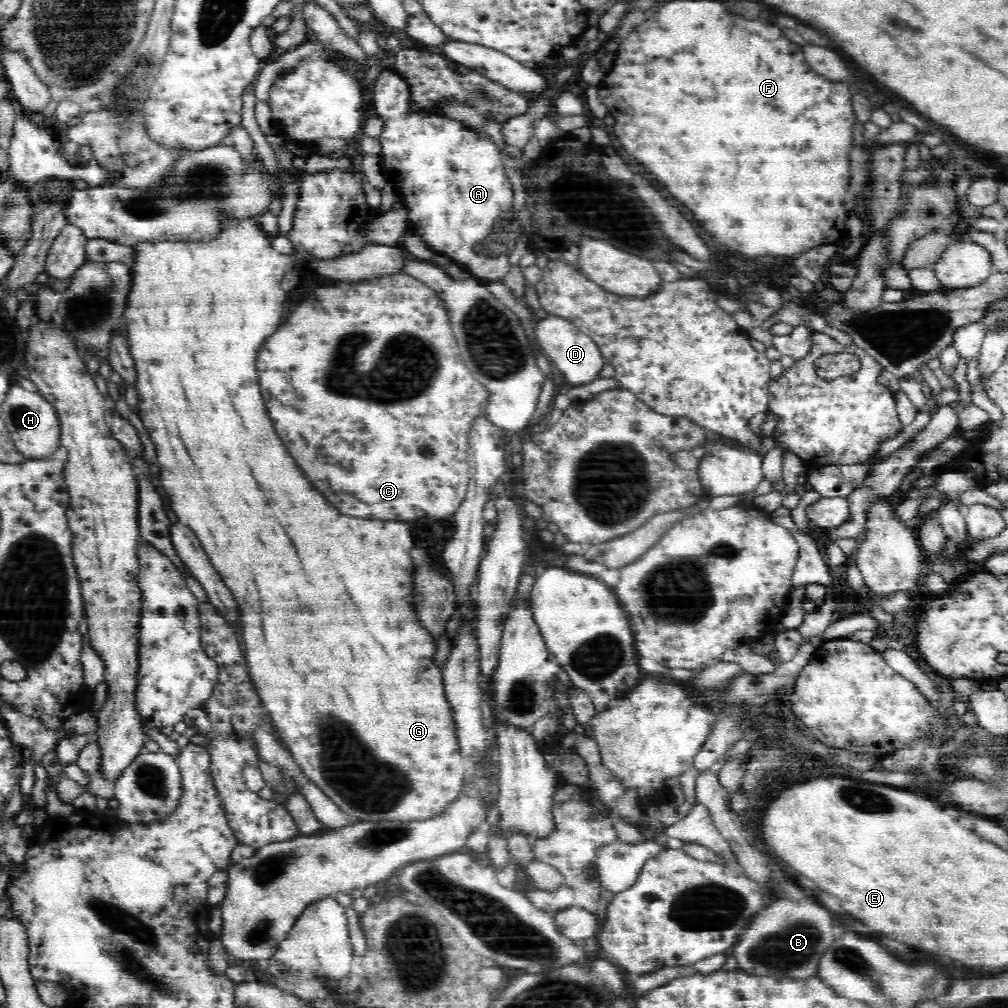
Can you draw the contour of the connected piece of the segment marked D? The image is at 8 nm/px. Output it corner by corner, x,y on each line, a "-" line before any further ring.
546,317
538,320
535,329
536,342
542,348
544,354
550,358
550,362
564,374
567,384
580,386
596,380
602,372
604,357
600,347
592,338
579,332
568,320
562,317

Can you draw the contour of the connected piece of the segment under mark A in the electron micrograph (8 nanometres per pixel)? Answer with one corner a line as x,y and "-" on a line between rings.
382,70
379,77
374,83
372,88
372,98
374,101
374,108
378,114
381,114
384,118
387,118
386,128
382,131
380,136
377,136
382,143
381,161
384,172
386,173
387,180
394,185
396,191
399,193
403,203
409,210
409,222
410,231
413,234
418,235
422,241
424,241
431,250
436,253
446,255
450,259
454,260
454,263
462,266
468,271
473,278
476,278
482,283
494,283
500,282
510,272
511,265
509,264
508,255
504,252
514,250
515,242
520,235
520,232
508,232
502,226
506,220
500,219
500,214
512,209
512,198
514,198
514,190
508,179
508,175
504,171
503,156
500,155
500,151
496,149
496,145
486,137
476,135
476,133
468,130
463,124
451,122
450,119
444,115
420,115
420,113
410,112
406,115
406,110
410,107
410,93
408,93
408,85
406,81
398,75
394,70

